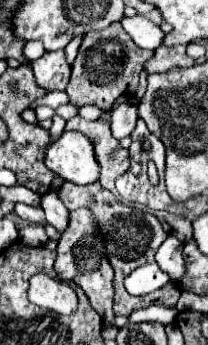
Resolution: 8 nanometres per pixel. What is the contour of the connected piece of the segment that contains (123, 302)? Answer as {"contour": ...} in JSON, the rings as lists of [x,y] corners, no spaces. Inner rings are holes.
{"contour":[[[99,181],[91,183],[91,185],[77,185],[77,183],[63,183],[63,187],[59,189],[59,197],[63,199],[63,203],[67,205],[69,211],[77,209],[77,207],[89,207],[95,217],[101,221],[101,227],[105,227],[105,239],[107,239],[107,255],[109,261],[115,269],[115,305],[113,311],[115,315],[131,315],[131,311],[135,309],[143,309],[149,305],[163,305],[163,307],[173,307],[178,302],[181,291],[173,282],[169,282],[161,287],[155,293],[151,293],[149,297],[131,297],[125,291],[125,277],[135,271],[137,267],[145,265],[145,263],[153,263],[155,261],[155,253],[161,247],[161,243],[167,239],[165,229],[161,227],[161,223],[157,221],[155,215],[139,211],[135,207],[127,207],[123,203],[119,203],[111,191],[107,191],[105,187],[101,187]]]}

